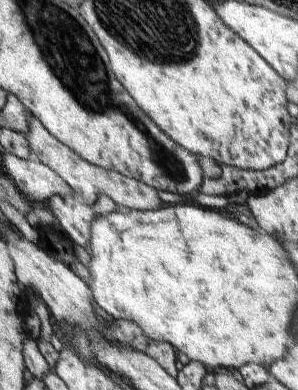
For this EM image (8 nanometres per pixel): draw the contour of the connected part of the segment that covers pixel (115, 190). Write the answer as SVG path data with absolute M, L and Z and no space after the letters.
M31 116L28 123L30 131L25 135L25 138L30 144L33 155L37 156L51 170L61 175L65 182L69 183L70 187L74 190L75 197L80 200L87 202L89 205L94 205L101 195L109 196L119 206L120 210L125 212L127 210L154 211L166 205L165 202L159 199L159 194L157 193L159 190L151 185L129 178L120 172L104 169L103 167L91 164L89 161L85 161L84 157L70 149L65 143L57 140L57 137L54 137L48 131L48 128L45 128L45 125L39 122L37 118Z

